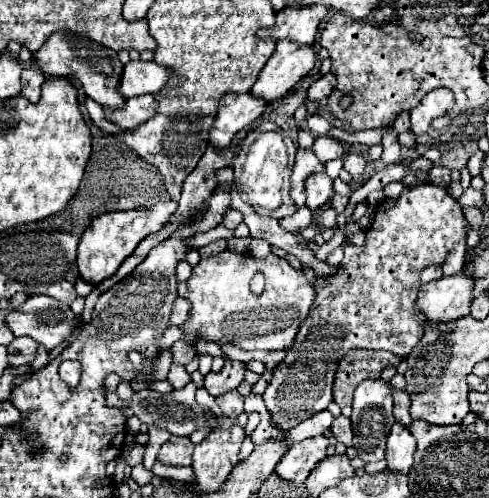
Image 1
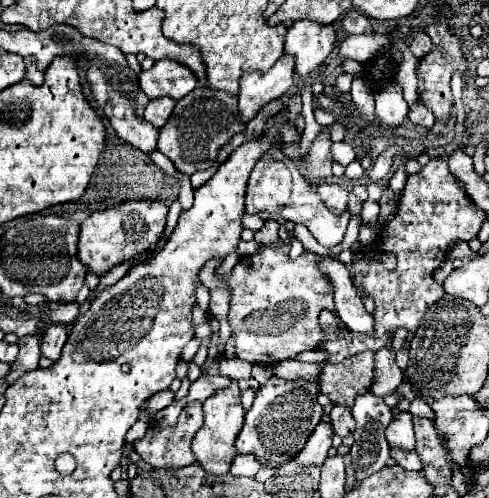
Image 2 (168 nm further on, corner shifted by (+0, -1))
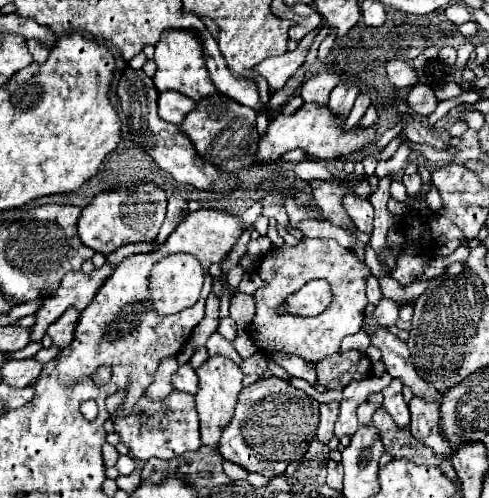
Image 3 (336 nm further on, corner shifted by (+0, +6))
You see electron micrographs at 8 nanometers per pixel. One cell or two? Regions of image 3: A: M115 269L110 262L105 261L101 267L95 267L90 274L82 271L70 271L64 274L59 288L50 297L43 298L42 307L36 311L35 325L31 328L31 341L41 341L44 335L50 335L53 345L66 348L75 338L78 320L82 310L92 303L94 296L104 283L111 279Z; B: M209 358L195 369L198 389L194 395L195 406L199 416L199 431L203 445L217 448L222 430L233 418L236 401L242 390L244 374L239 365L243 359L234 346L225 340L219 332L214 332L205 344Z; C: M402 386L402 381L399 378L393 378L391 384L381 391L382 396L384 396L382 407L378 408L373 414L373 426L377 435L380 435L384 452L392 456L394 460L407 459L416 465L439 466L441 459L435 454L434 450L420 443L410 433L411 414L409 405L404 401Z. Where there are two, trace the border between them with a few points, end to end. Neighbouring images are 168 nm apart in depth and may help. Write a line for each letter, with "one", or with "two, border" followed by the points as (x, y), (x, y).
A: two, border (81, 312), (75, 307), (70, 306), (45, 330), (47, 334)
B: two, border (209, 356), (223, 355), (239, 364)
C: two, border (382, 406), (397, 425), (408, 427)

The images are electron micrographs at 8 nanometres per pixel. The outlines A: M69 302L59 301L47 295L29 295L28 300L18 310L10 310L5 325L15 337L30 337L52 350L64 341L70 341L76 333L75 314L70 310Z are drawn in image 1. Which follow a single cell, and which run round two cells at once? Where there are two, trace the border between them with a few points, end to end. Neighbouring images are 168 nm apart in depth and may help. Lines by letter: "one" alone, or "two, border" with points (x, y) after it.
A: one

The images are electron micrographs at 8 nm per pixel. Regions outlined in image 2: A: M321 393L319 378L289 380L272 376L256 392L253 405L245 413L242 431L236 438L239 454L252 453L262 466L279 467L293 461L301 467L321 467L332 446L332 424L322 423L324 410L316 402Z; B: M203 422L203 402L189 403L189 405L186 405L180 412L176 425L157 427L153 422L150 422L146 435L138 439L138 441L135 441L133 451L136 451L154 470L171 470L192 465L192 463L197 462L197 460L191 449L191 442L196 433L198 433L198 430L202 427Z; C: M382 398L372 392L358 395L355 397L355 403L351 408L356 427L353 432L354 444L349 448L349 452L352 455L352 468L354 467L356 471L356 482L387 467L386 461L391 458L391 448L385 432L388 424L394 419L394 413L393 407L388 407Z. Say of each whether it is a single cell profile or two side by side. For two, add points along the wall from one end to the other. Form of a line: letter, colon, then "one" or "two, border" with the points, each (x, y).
A: two, border (321, 422), (307, 437), (303, 446), (291, 458), (292, 460)
B: one
C: one

